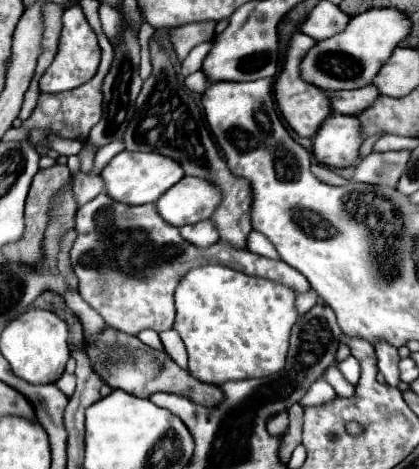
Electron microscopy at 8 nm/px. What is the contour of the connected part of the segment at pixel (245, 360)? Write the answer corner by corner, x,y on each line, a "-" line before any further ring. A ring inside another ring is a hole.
205,265
189,271
175,291
177,315
173,325
187,347
189,373
197,381
223,385
227,381
267,377
283,369
289,347
289,331
297,319
293,301
295,293
289,287
273,283
269,279
249,277
223,265

